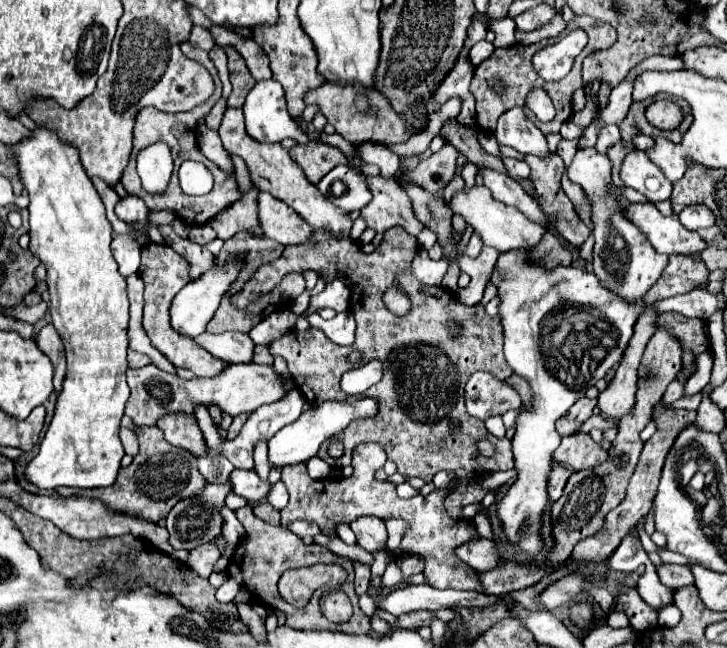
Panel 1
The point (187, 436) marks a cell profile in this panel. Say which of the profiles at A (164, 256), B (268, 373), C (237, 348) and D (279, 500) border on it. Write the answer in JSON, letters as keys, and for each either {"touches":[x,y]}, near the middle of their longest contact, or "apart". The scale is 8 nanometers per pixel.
{"A":"apart","B":{"touches":[173,412]},"C":"apart","D":"apart"}

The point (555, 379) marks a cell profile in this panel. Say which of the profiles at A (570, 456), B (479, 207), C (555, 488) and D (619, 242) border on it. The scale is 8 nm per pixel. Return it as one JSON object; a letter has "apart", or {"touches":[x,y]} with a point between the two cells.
{"A":{"touches":[555,449]},"B":{"touches":[514,250]},"C":{"touches":[546,483]},"D":{"touches":[613,291]}}

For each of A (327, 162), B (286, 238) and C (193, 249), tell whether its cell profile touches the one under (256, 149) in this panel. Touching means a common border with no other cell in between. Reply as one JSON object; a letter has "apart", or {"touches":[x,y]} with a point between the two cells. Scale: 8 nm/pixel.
{"A":{"touches":[301,169]},"B":{"touches":[290,207]},"C":"apart"}

